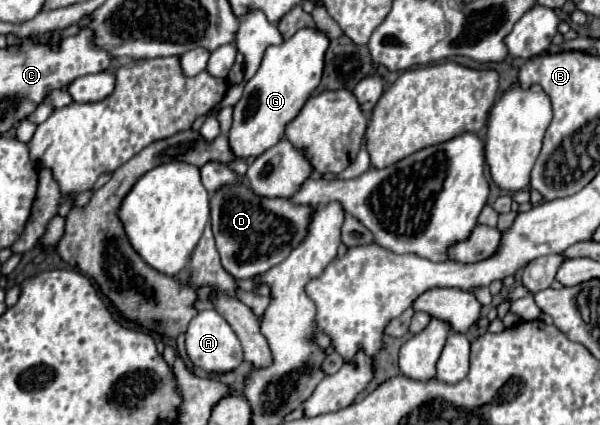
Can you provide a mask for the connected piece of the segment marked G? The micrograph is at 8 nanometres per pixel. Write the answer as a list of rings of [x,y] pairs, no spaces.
[[[302,28],[284,44],[270,46],[266,50],[258,72],[246,84],[240,102],[234,106],[234,122],[228,132],[228,140],[238,158],[256,158],[284,138],[288,122],[296,118],[314,88],[320,84],[326,48],[328,38],[322,32]]]

